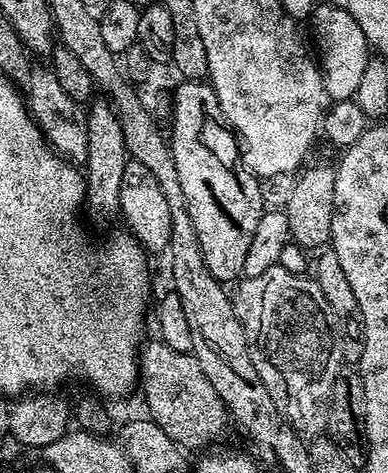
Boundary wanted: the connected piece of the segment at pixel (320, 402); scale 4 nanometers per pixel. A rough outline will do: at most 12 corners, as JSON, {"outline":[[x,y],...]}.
{"outline":[[280,263],[232,296],[252,362],[299,436],[323,435],[346,337]]}

